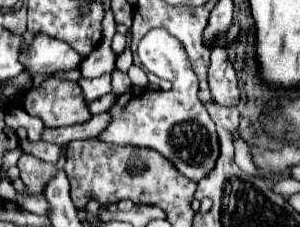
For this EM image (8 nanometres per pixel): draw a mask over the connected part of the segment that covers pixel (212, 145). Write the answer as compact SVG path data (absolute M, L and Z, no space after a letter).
M151 29L139 43L139 59L143 67L147 67L157 77L171 81L173 87L169 91L135 87L123 93L111 107L111 125L97 139L113 145L155 149L157 153L173 161L179 173L199 183L205 175L211 173L221 153L221 147L217 141L215 123L211 121L203 103L197 97L199 81L191 69L185 49L175 37L169 37L165 29Z

